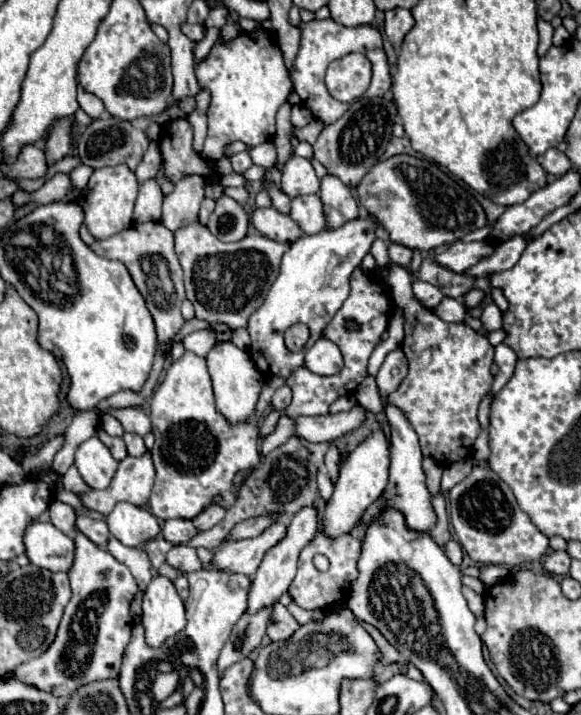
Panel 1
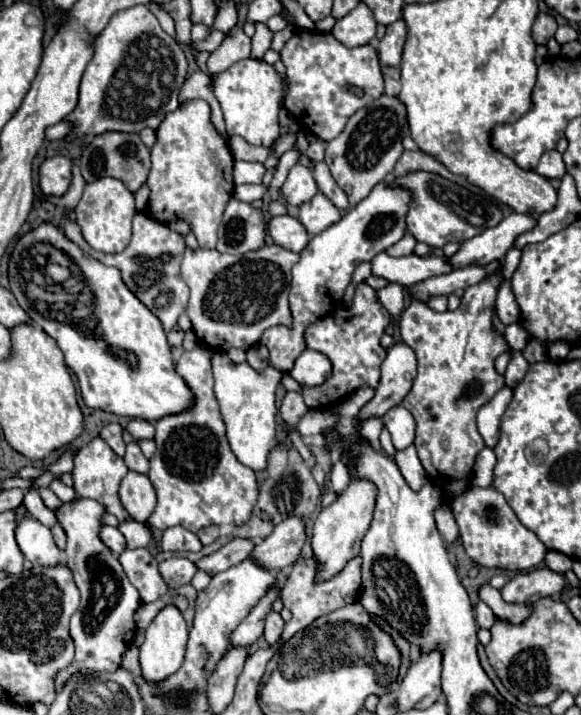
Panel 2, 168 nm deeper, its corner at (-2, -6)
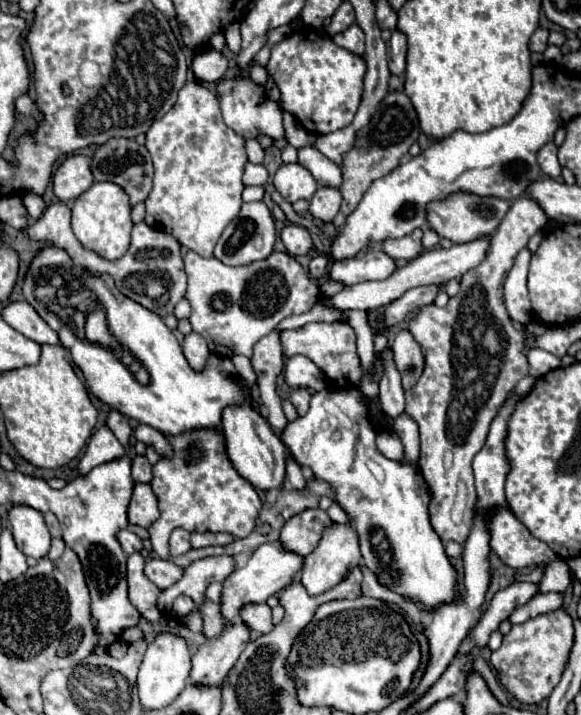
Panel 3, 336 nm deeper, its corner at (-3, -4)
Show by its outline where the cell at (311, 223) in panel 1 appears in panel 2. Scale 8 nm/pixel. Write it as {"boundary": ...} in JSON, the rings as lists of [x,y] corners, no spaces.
{"boundary":[[[316,193],[310,201],[300,205],[300,221],[310,235],[318,235],[328,229],[332,223],[340,221],[342,211],[324,197],[324,193]]]}

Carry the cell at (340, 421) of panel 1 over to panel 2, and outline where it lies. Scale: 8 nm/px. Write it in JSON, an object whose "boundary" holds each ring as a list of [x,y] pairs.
{"boundary":[[[394,343],[382,363],[382,379],[376,389],[374,399],[360,411],[360,419],[372,415],[382,417],[388,409],[402,403],[402,399],[412,389],[416,375],[416,353],[404,343]]]}

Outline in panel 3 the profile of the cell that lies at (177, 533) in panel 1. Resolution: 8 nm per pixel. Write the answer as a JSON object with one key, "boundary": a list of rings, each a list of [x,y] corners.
{"boundary":[[[175,529],[169,537],[169,553],[171,557],[175,555],[183,555],[191,549],[191,541],[189,541],[189,531],[185,529]]]}

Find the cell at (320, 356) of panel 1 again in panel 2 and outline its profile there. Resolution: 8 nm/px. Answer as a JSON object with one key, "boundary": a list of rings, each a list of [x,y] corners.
{"boundary":[[[304,351],[300,353],[300,357],[294,363],[294,369],[290,371],[290,375],[304,387],[316,387],[322,385],[332,373],[332,365],[328,361],[328,357],[324,357],[318,351]]]}

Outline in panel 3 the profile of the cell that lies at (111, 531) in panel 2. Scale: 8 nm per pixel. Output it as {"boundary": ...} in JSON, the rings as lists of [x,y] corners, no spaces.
{"boundary":[[[121,529],[121,531],[117,533],[117,541],[121,543],[121,549],[123,549],[127,555],[133,553],[133,551],[143,551],[141,539],[139,539],[135,533],[127,531],[127,529]]]}

